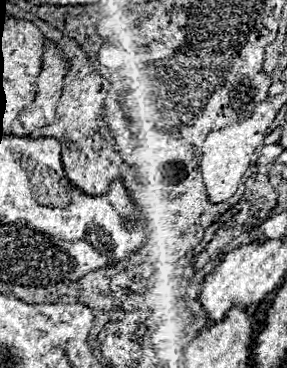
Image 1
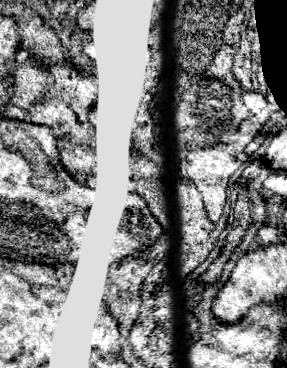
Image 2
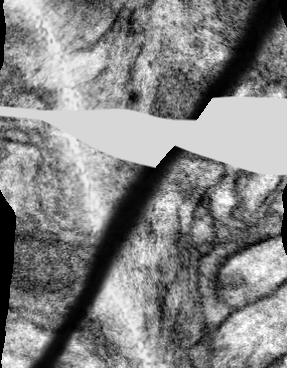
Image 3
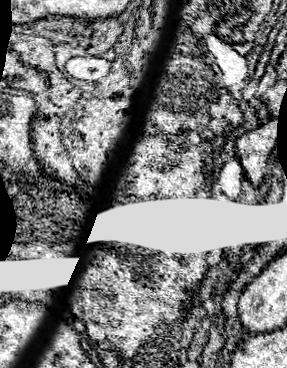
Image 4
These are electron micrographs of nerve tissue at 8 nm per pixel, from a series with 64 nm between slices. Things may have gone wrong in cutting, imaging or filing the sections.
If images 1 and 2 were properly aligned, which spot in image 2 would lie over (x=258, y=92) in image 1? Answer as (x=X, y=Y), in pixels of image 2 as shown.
(x=233, y=99)

